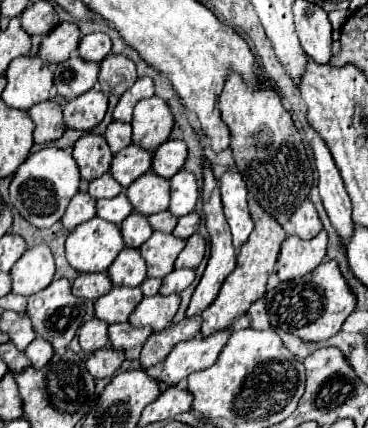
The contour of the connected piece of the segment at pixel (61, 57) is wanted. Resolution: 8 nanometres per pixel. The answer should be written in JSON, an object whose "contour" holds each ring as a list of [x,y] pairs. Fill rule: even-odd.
{"contour":[[[72,21],[60,23],[42,39],[38,55],[50,65],[62,63],[78,49],[80,39],[82,39],[82,35],[80,35],[80,29],[76,27],[76,23],[72,23]]]}

